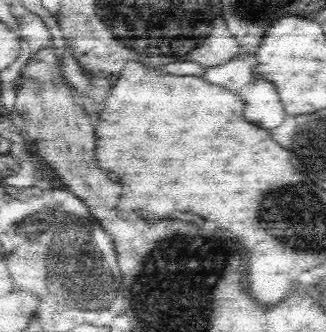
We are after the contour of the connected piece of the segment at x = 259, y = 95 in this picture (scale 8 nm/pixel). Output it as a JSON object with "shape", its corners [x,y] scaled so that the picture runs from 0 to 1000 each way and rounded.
{"shape":[[[810,244],[767,250],[748,268],[748,292],[755,292],[748,352],[767,370],[785,370],[791,383],[810,383],[810,389],[859,383],[880,352],[853,304],[847,268],[828,250],[810,250]]]}

